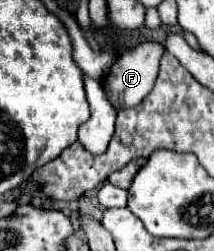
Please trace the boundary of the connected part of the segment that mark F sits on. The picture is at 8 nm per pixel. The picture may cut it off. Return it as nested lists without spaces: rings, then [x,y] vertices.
[[[143,41],[141,45],[123,51],[117,61],[113,63],[111,71],[107,73],[107,77],[103,79],[103,89],[107,99],[111,101],[111,105],[115,109],[125,109],[125,107],[135,107],[143,101],[143,97],[153,89],[157,71],[159,71],[159,61],[163,55],[163,47],[155,41]]]

